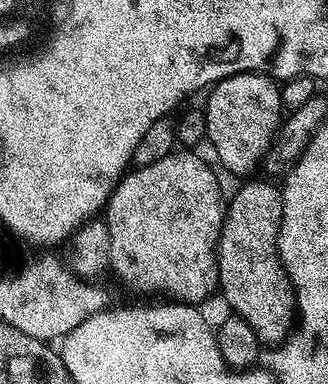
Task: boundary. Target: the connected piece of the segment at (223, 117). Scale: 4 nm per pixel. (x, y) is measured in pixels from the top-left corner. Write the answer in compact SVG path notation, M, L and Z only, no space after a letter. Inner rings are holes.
M236 72L233 76L229 76L225 80L221 80L217 84L212 85L211 91L208 93L208 95L209 94L210 94L209 101L207 101L206 104L203 104L203 111L205 113L205 117L207 118L207 144L208 144L208 147L210 147L210 146L213 147L213 152L215 155L217 155L218 162L221 163L222 166L225 167L226 170L229 171L231 175L233 175L233 176L245 176L246 175L245 177L248 177L250 174L253 174L253 173L248 174L248 172L253 172L256 170L256 168L259 168L259 165L262 163L262 161L264 161L265 157L269 155L269 149L272 148L272 146L273 146L273 139L276 138L277 130L281 126L281 121L283 119L283 109L281 107L281 90L280 90L278 81L274 80L272 76L265 75L265 73L263 73L263 72Z

